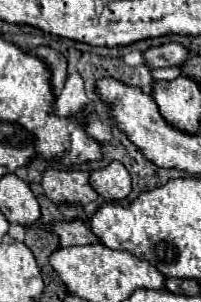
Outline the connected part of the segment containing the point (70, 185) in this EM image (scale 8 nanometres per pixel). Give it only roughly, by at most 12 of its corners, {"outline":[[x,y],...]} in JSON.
{"outline":[[45,169],[45,195],[55,203],[97,201],[87,171]]}

